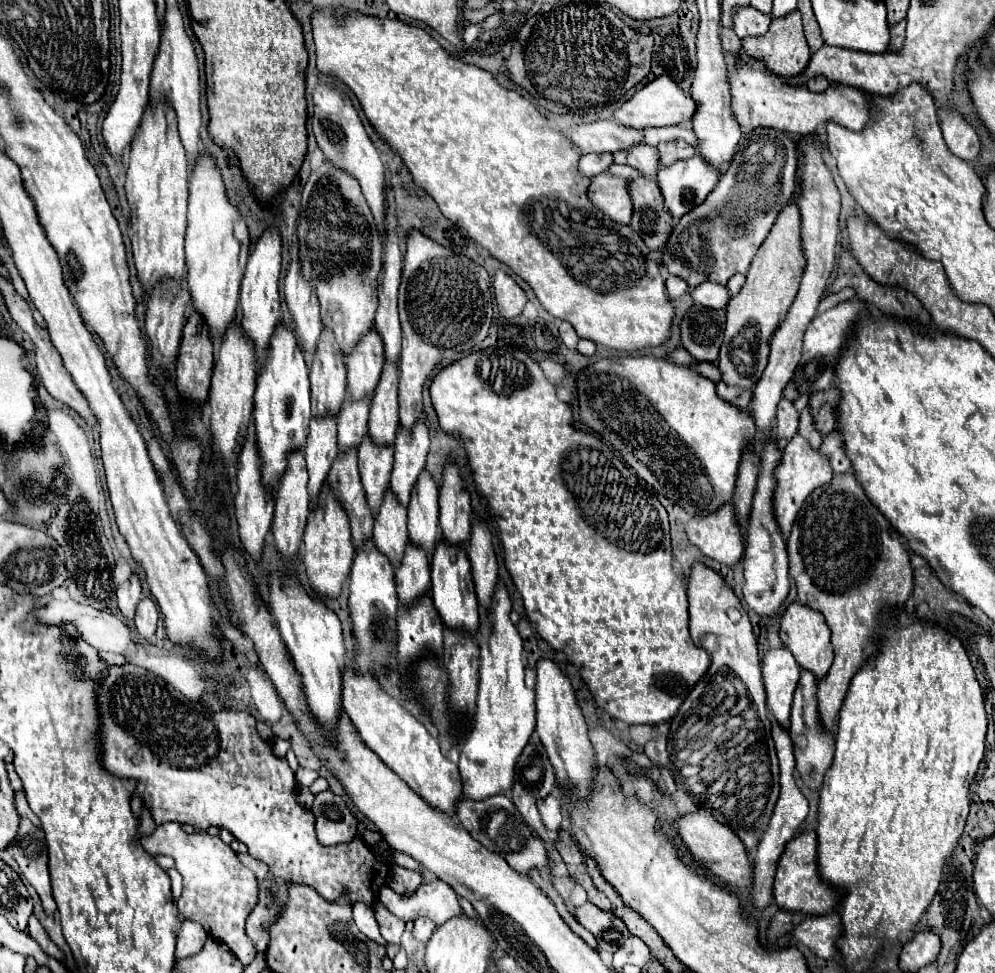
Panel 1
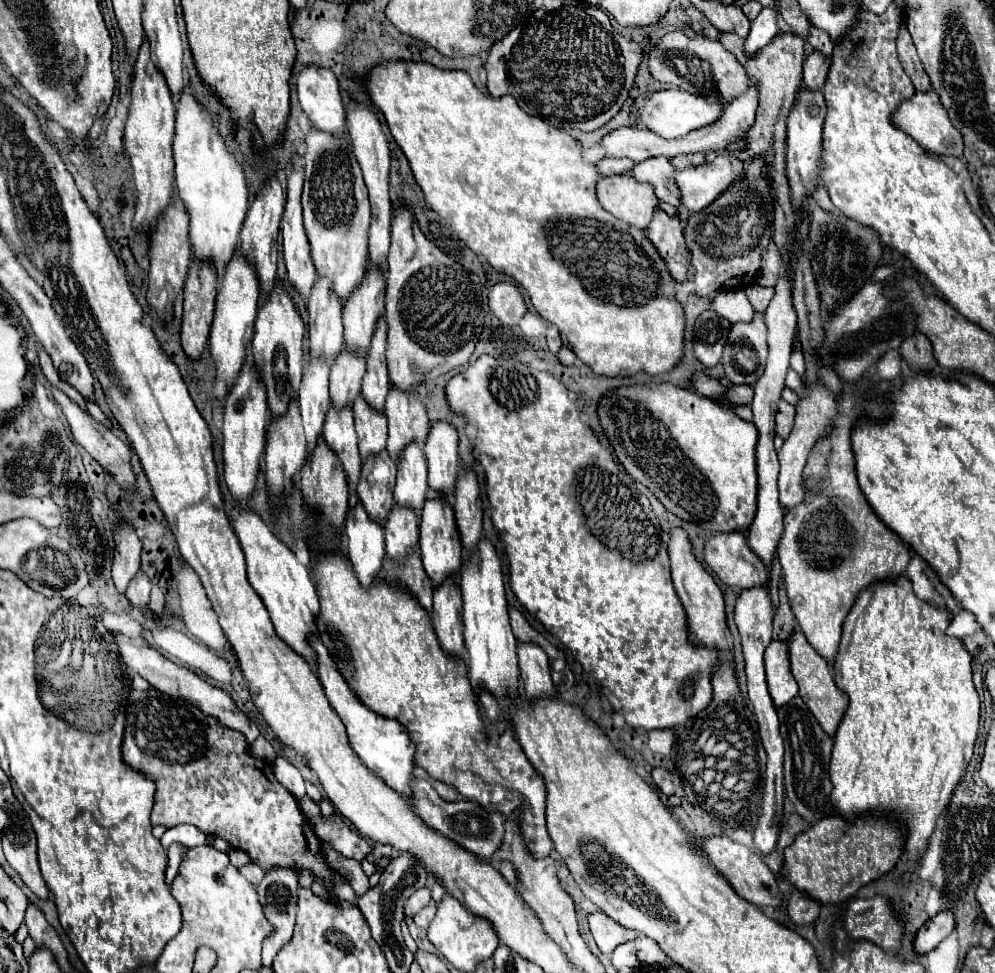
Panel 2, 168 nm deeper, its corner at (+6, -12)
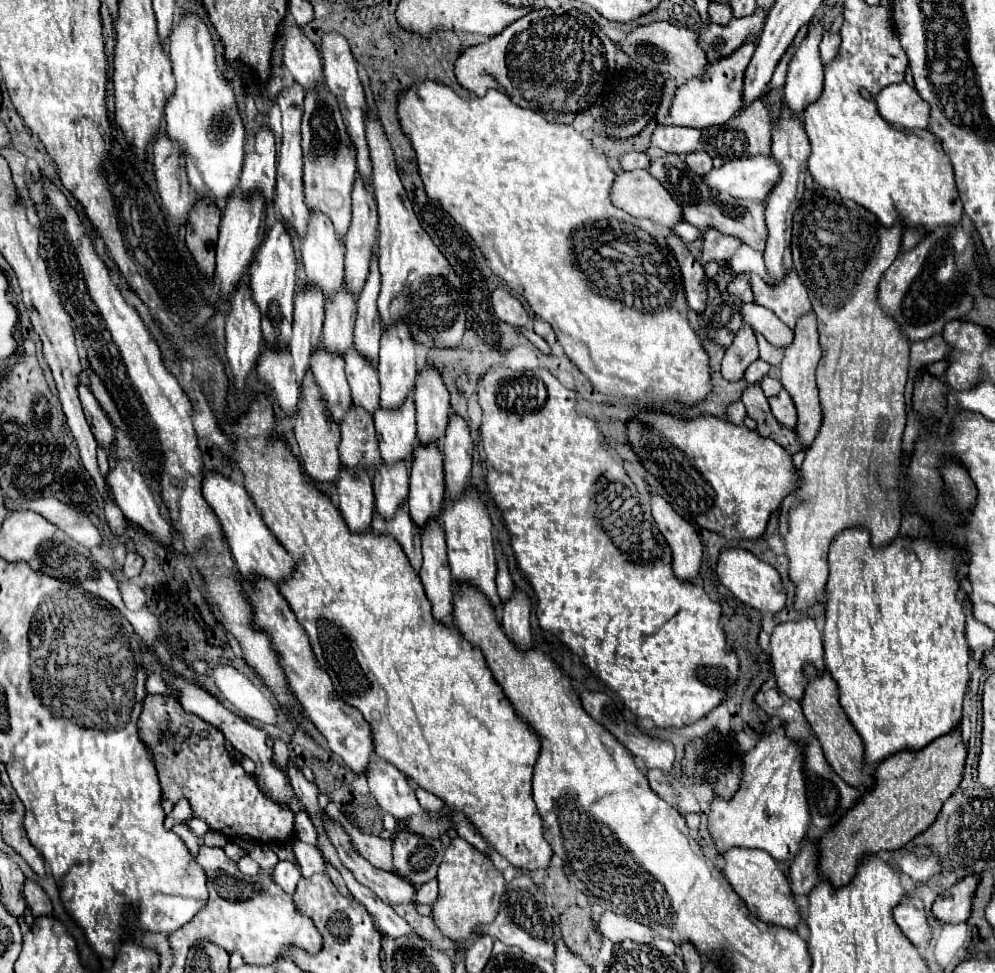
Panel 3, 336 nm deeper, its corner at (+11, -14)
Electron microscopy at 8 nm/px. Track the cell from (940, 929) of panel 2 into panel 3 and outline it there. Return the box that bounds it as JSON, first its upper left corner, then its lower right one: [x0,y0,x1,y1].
[932,878,976,924]

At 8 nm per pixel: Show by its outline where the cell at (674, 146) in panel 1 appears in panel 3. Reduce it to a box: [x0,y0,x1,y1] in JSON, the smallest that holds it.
[684,152,712,174]

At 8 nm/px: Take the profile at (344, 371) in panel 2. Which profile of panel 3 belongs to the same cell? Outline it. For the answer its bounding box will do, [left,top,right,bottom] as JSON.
[324,288,356,358]

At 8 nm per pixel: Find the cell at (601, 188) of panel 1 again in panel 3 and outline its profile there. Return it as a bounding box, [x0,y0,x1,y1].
[610,170,682,228]

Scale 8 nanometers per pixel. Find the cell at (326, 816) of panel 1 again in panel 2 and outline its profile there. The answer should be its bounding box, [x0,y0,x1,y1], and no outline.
[311,816,373,860]

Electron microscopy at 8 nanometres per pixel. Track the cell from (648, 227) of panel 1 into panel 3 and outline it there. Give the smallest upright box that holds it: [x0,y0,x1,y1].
[668,230,708,314]

